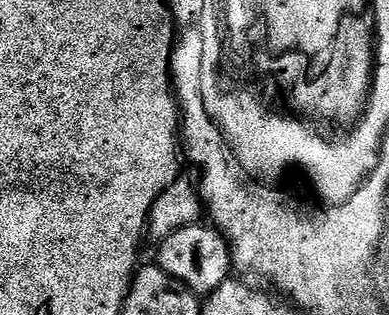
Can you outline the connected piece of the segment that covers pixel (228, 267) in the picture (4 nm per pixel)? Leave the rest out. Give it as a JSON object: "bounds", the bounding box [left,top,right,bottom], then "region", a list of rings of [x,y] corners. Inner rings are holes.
{"bounds":[155,222,234,297],"region":[[[203,222],[191,223],[188,227],[178,229],[174,233],[170,233],[170,237],[159,240],[156,251],[155,266],[161,267],[166,273],[170,273],[170,277],[174,277],[178,281],[185,283],[187,287],[193,291],[195,295],[207,297],[214,289],[218,289],[218,285],[222,285],[222,281],[230,278],[234,271],[232,262],[232,248],[227,239],[215,226],[207,225],[204,227]]]}

